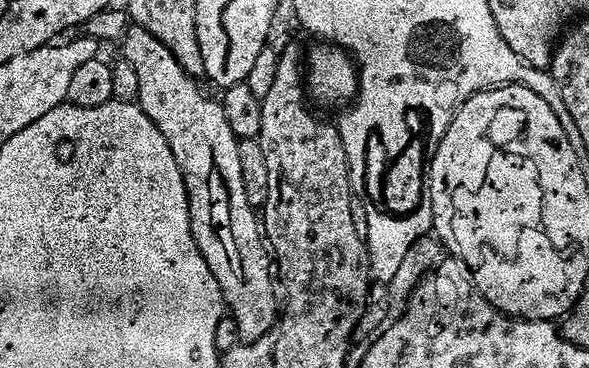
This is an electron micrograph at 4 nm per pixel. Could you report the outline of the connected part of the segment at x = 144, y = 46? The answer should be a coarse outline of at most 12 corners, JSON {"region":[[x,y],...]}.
{"region":[[144,27],[122,62],[187,186],[240,340],[281,315],[222,102]]}

